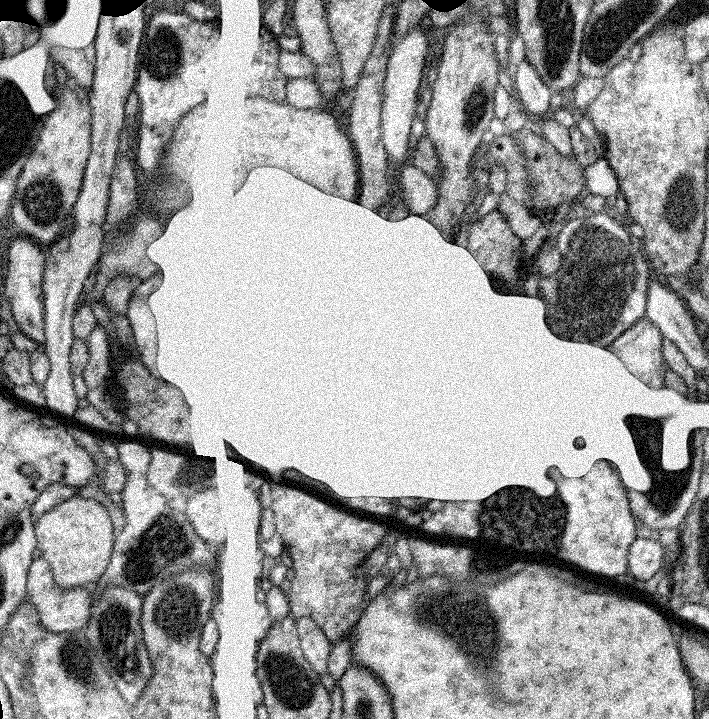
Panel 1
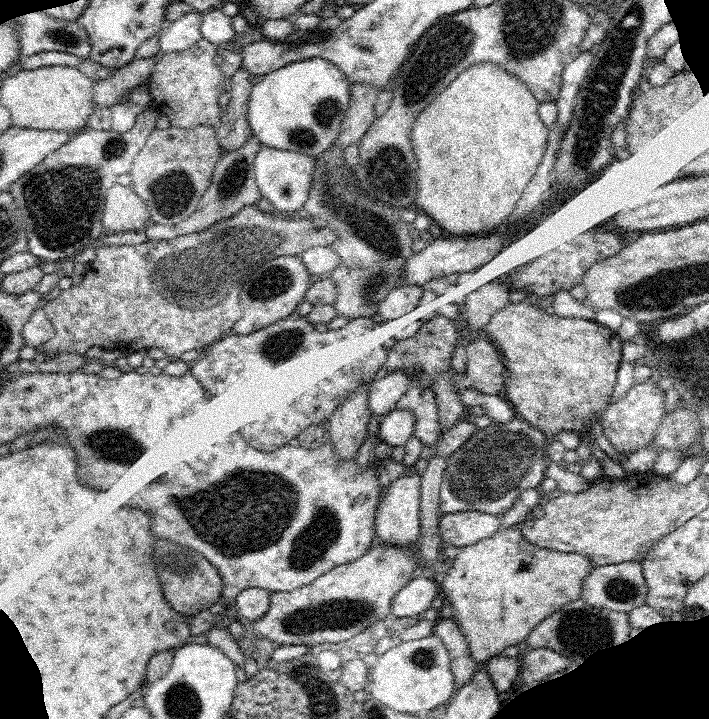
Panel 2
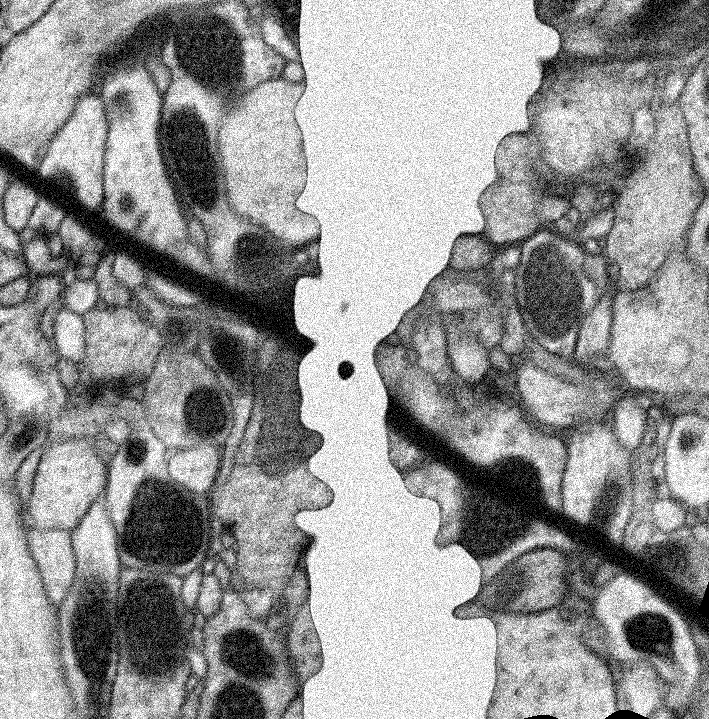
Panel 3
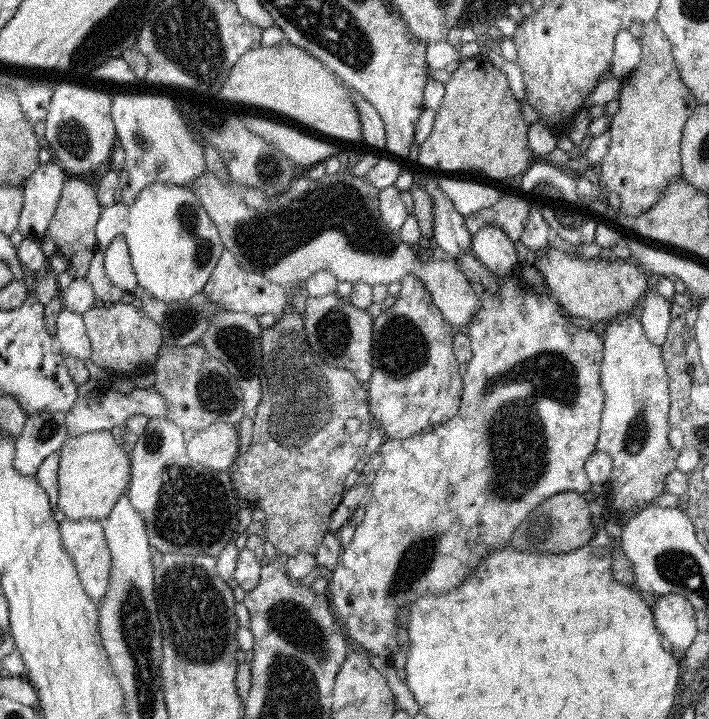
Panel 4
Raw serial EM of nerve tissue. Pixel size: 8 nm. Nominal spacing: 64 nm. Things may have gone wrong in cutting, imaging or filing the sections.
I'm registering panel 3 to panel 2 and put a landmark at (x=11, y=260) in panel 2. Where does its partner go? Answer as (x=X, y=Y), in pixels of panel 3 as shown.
(x=185, y=597)

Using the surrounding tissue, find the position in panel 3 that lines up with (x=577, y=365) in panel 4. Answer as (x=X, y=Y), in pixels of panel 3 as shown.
(x=539, y=471)

